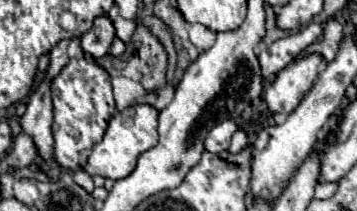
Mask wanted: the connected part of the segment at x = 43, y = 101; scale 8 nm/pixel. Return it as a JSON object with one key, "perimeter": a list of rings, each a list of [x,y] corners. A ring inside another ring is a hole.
{"perimeter":[[[42,81],[38,89],[26,101],[28,109],[20,119],[22,131],[32,137],[34,147],[44,163],[54,161],[54,139],[52,139],[52,101],[50,83]]]}

